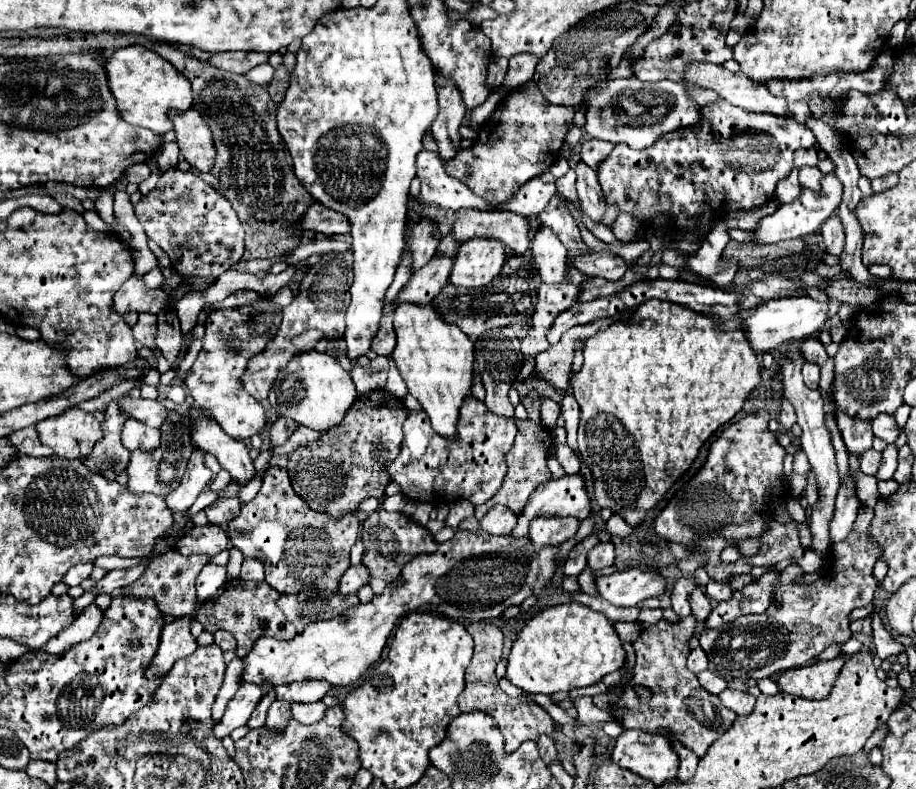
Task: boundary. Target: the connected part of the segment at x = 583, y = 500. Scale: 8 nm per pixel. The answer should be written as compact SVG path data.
M563 475L559 479L551 479L545 485L539 485L533 491L533 497L529 497L529 503L525 505L523 513L519 515L519 521L513 529L513 537L525 537L529 533L529 521L545 515L571 515L583 521L591 513L591 501L587 495L585 475Z

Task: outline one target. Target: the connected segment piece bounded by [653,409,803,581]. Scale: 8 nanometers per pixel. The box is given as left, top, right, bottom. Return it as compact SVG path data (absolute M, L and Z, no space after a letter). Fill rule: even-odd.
M759 409L759 411L749 413L745 419L741 417L733 423L729 423L713 439L713 443L709 447L707 461L703 463L699 473L695 477L691 477L691 481L685 487L681 487L669 499L667 507L657 515L657 519L653 523L653 529L657 533L657 537L667 539L667 541L683 543L689 553L705 555L707 563L703 565L703 569L715 581L731 581L735 575L749 573L751 567L771 567L771 565L779 563L787 557L793 557L793 555L795 555L795 559L799 559L801 553L803 553L803 547L799 543L797 523L795 521L779 523L777 517L775 517L775 507L785 503L791 497L791 491L781 479L781 475L783 475L783 453L785 451L777 443L775 435L767 429L767 417L769 417L769 413L765 409ZM743 539L759 539L759 543L761 543L759 551L755 555L749 555L749 557L741 555L735 563L723 563L721 561L721 551L725 547L739 549L739 543Z

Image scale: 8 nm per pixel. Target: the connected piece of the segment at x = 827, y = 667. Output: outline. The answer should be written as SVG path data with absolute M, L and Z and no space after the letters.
M837 657L831 661L819 661L807 667L787 669L777 679L779 691L801 699L825 699L831 693L833 681L841 665L843 665L843 657Z

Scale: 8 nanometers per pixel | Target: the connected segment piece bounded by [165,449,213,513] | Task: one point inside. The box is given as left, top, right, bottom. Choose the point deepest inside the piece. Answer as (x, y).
(196, 477)

